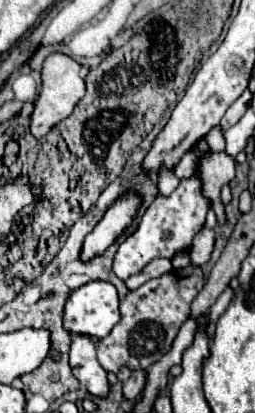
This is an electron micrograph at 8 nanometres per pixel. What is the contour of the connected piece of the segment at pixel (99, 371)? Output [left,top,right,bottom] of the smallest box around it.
[71,335,109,397]

